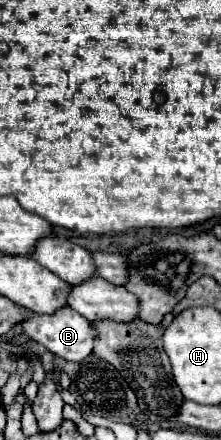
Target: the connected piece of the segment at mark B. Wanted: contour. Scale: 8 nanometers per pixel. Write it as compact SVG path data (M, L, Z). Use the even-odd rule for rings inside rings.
M70 307L60 309L54 315L30 313L28 319L22 323L22 329L30 339L44 345L56 357L62 357L66 361L82 361L82 359L86 359L94 351L94 337L98 337L98 333L94 333L94 325L88 323L80 313L76 313Z

